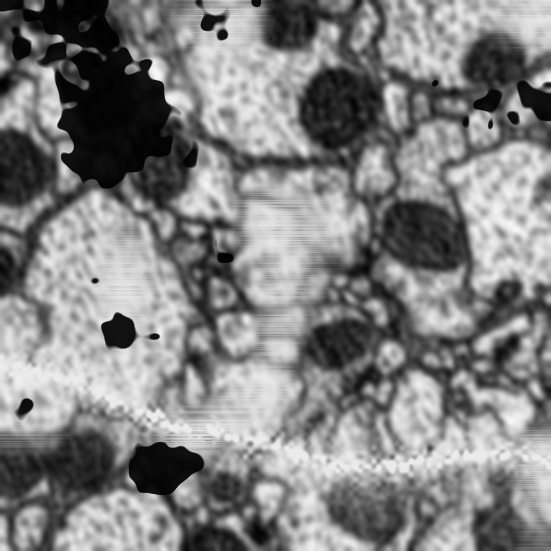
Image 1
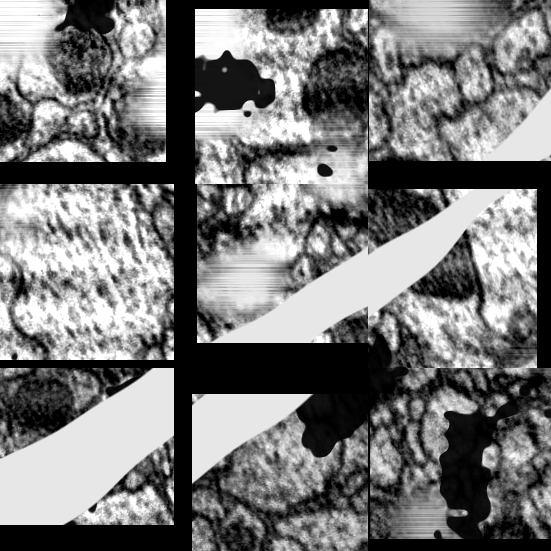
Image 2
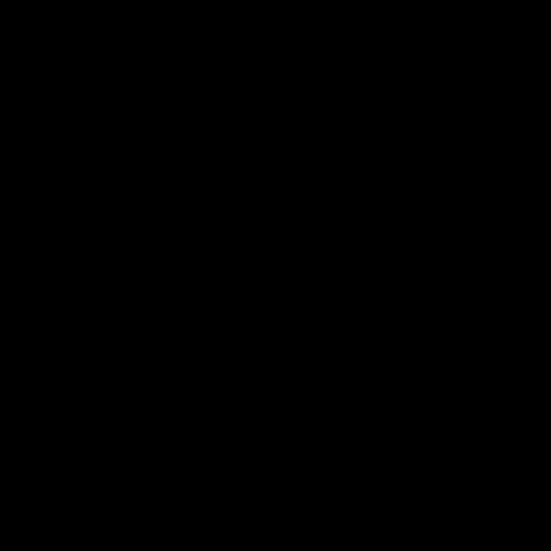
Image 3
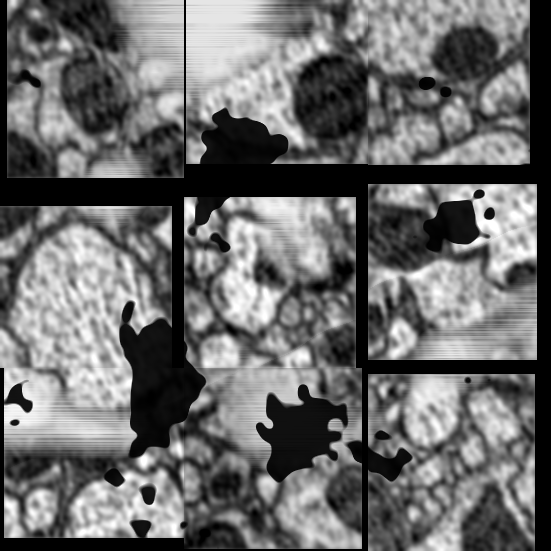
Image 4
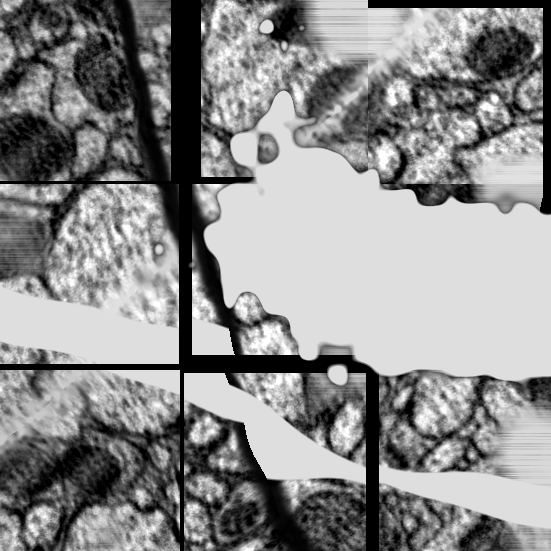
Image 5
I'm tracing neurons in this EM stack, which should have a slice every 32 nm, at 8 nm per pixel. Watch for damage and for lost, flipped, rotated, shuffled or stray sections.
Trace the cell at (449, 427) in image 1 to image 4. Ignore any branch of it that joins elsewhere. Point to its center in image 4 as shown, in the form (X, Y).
(471, 447)

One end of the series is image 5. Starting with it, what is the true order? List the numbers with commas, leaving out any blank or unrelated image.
5, 4, 2, 1

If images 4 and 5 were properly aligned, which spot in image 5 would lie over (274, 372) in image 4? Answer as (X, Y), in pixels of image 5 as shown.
(267, 341)

